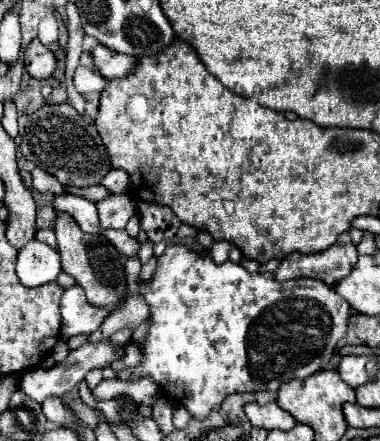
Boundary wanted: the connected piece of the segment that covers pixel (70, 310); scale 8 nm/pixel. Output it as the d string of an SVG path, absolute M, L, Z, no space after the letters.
M79 285L67 289L61 299L61 339L69 339L73 335L91 335L109 315L109 309L93 307L85 299L85 293Z

